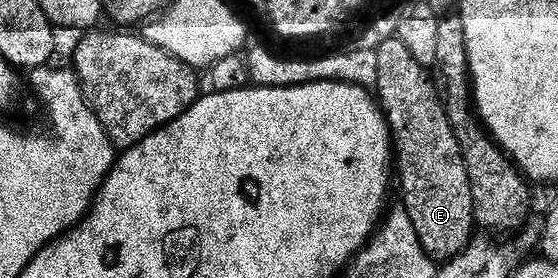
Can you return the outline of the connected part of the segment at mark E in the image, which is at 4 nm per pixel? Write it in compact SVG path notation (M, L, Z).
M394 37L383 43L376 50L377 59L377 79L376 87L374 89L376 98L379 102L379 107L386 116L386 125L390 128L390 138L392 141L393 151L396 153L396 184L402 187L402 200L400 200L401 207L406 209L408 218L412 218L412 226L416 226L416 238L420 238L420 246L427 252L427 254L435 260L435 262L445 262L456 258L470 245L472 237L476 232L476 225L474 223L474 207L472 206L472 182L468 182L468 166L464 166L464 154L460 142L456 138L456 134L450 125L450 119L443 106L443 99L441 98L439 89L431 76L431 73L420 66L416 58L409 53L408 46L404 42Z

